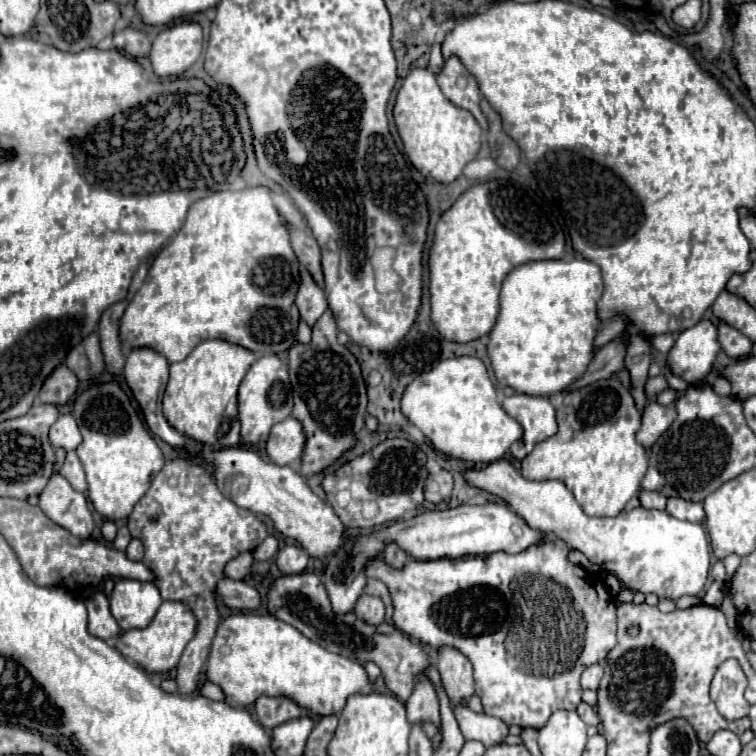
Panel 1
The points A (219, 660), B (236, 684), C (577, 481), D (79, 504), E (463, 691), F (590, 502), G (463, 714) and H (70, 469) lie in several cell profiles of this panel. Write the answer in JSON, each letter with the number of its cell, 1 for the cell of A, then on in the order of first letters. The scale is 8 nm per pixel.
{"A":1,"B":1,"C":2,"D":3,"E":4,"F":2,"G":5,"H":6}

